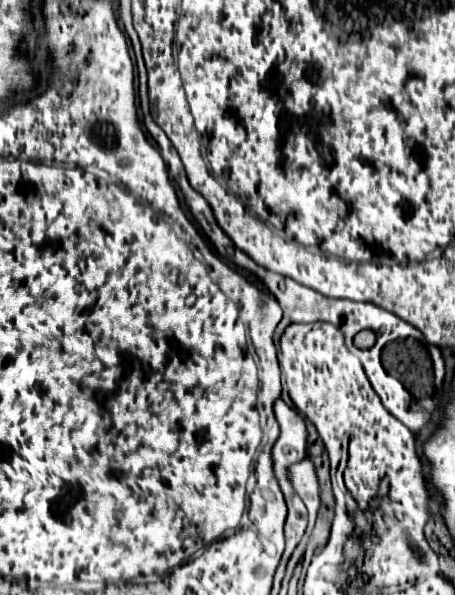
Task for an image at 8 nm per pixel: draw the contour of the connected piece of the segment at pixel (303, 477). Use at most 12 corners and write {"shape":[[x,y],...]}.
{"shape":[[310,459],[290,467],[290,483],[308,509],[306,537],[320,507]]}

